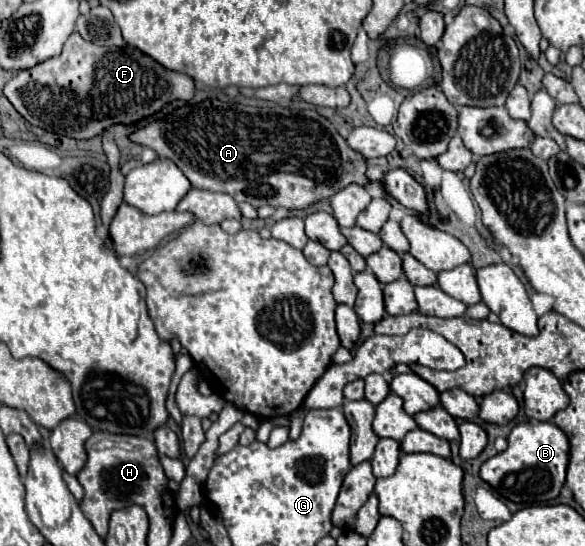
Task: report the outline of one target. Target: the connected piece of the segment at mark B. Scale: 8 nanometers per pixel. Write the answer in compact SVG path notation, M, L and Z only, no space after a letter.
M527 421L511 429L509 447L481 465L481 479L487 481L501 497L521 505L543 505L559 495L565 485L569 465L569 439L549 421Z

